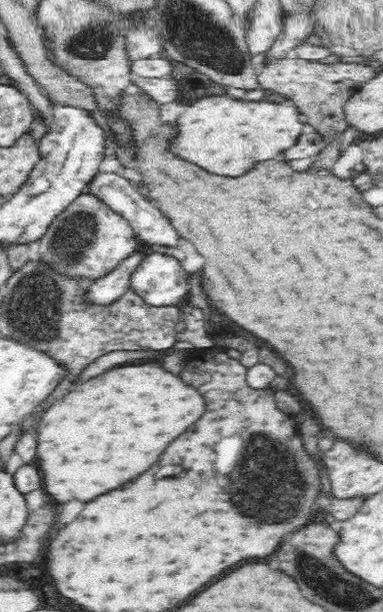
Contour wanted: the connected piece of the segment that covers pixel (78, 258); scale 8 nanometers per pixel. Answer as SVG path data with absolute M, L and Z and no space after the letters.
M86 191L57 216L46 234L37 241L34 251L37 257L47 261L59 273L94 280L137 251L138 244L127 220L99 197Z

